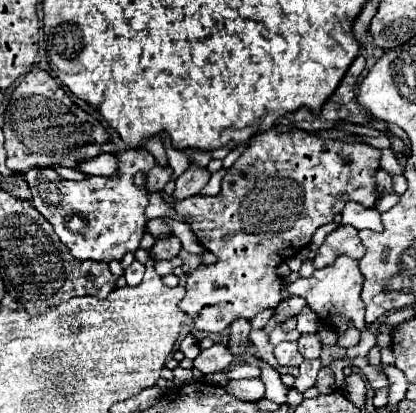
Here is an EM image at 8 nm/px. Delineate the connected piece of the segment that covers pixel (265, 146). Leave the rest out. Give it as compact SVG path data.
M276 125L252 137L238 161L228 169L222 191L216 197L194 195L184 201L174 201L174 197L160 191L160 195L174 205L180 215L188 215L188 225L196 233L204 249L218 255L216 265L196 267L186 281L186 295L178 307L194 319L196 329L204 333L222 333L232 321L244 317L252 319L262 309L274 309L282 297L282 279L276 275L276 267L298 255L298 249L308 247L314 231L342 213L348 201L356 201L364 207L374 207L378 201L376 191L376 171L380 169L380 149L364 143L342 143L332 139L320 139L318 135L302 133L296 127Z

